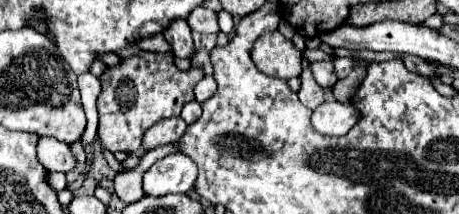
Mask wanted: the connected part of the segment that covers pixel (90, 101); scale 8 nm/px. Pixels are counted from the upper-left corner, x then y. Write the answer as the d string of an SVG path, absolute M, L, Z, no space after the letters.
M85 73L79 77L79 91L81 91L81 101L83 101L83 109L87 113L87 131L85 135L81 137L80 141L87 143L87 141L93 141L95 139L95 131L97 131L97 97L101 93L101 81L91 75L91 73Z

